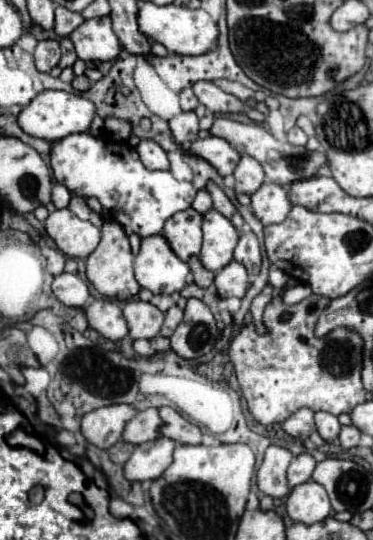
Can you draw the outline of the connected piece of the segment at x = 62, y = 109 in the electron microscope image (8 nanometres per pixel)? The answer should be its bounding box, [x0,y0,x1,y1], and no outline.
[18,90,96,142]

